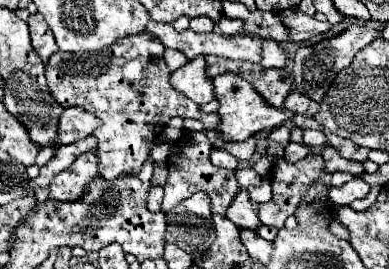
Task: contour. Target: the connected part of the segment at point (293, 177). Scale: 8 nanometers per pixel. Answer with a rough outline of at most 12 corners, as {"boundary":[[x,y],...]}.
{"boundary":[[317,153],[271,169],[273,199],[257,209],[261,223],[281,229],[311,183],[325,171]]}

